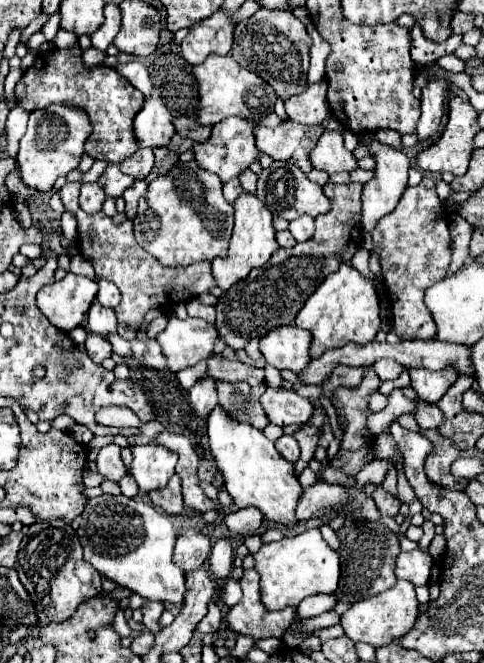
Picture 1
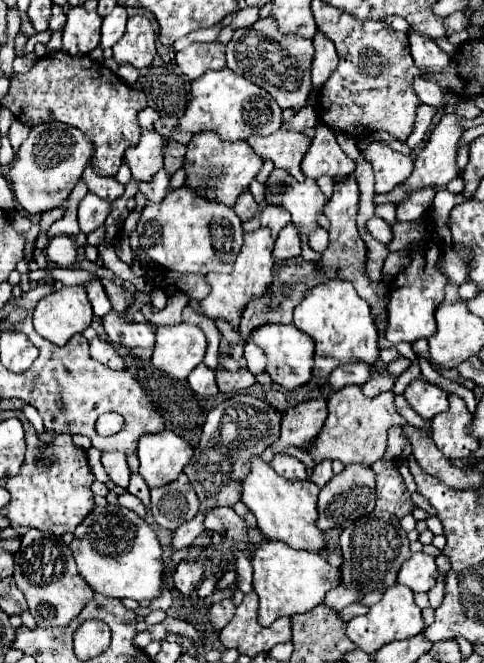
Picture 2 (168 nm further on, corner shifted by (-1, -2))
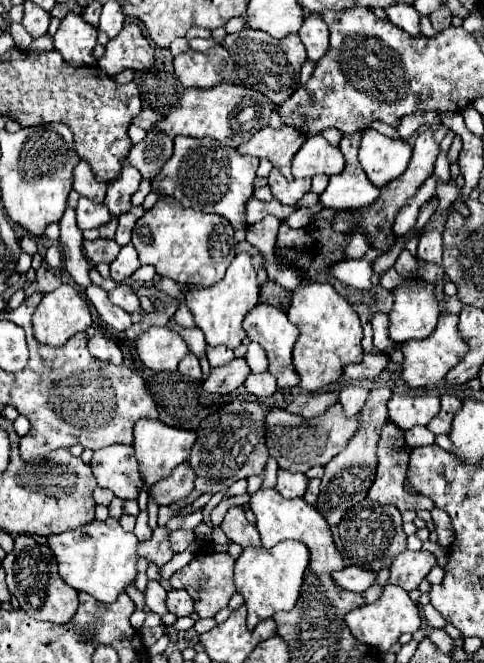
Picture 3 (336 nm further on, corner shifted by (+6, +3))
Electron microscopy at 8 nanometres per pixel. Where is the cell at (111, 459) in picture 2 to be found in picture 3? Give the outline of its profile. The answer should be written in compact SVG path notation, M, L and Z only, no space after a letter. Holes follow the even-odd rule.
M107 446L95 450L91 470L101 488L113 490L117 498L137 498L143 480L139 476L133 446Z

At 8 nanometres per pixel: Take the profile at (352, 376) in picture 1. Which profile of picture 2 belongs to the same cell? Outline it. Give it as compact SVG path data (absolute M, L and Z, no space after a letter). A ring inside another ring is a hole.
M352 363L352 365L342 365L330 375L330 385L338 391L346 385L364 385L372 377L372 367L366 363Z

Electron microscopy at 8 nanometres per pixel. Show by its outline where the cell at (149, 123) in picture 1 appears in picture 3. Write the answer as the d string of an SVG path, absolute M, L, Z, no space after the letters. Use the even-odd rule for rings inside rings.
M123 162L119 178L109 182L105 206L113 216L119 216L131 208L131 196L137 192L141 182L141 172L133 168L129 162Z

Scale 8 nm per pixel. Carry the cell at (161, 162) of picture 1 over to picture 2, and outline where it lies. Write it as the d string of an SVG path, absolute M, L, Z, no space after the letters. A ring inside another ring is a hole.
M162 169L162 171L158 171L158 175L154 175L154 179L150 183L140 183L138 191L146 197L146 201L160 203L168 193L168 185L170 185L170 175Z

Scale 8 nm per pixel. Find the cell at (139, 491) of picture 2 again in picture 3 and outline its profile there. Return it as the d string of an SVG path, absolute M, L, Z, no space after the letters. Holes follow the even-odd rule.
M143 510L143 512L139 512L139 516L137 516L137 524L135 524L135 536L139 538L139 540L149 540L151 538L151 528L149 528L149 524L147 524L147 510Z

